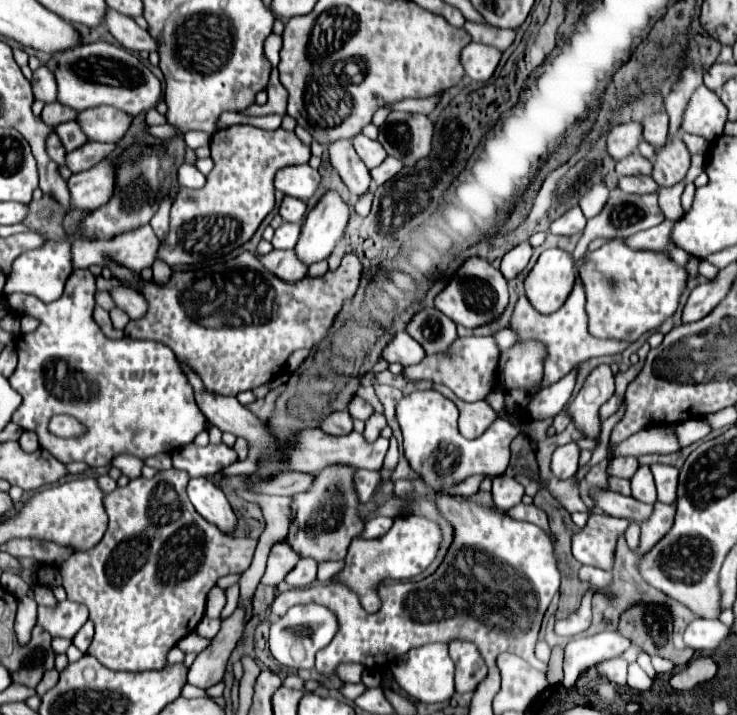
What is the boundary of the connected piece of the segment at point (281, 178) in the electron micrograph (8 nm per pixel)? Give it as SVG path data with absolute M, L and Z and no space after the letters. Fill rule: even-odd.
M291 165L279 169L275 175L275 189L283 191L289 197L297 197L301 201L309 201L319 189L321 175L317 169L305 165Z

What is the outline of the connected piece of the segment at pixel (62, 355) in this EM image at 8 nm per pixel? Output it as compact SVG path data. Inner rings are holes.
M75 269L67 279L63 295L55 302L45 304L25 293L5 295L5 301L13 313L39 319L39 327L33 333L21 335L21 341L17 341L19 365L9 377L9 383L17 393L23 395L23 403L13 413L11 421L25 431L35 431L39 445L61 463L83 461L89 467L109 465L109 461L121 453L133 453L145 459L157 453L169 453L191 443L195 435L205 429L207 419L195 403L193 389L179 369L175 353L171 353L167 345L157 341L129 337L115 341L105 337L99 325L93 321L95 293L95 277L91 275L91 271ZM59 413L75 417L81 425L87 427L87 431L79 437L55 437L49 431L49 421Z

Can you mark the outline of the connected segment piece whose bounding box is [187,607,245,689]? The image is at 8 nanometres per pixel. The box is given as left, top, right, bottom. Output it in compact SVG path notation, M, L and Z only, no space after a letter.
M237 607L237 611L221 621L221 631L213 639L213 643L199 653L199 657L193 661L187 673L187 683L207 689L211 685L217 685L223 679L227 659L235 647L235 643L241 639L245 629L243 623L243 609Z

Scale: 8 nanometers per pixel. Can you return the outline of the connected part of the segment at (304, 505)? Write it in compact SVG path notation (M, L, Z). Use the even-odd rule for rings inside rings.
M333 465L323 469L313 487L293 497L293 523L289 527L287 541L301 557L313 557L319 563L329 559L343 559L353 537L359 537L363 531L363 521L355 515L357 495L353 489L353 473L351 467Z

